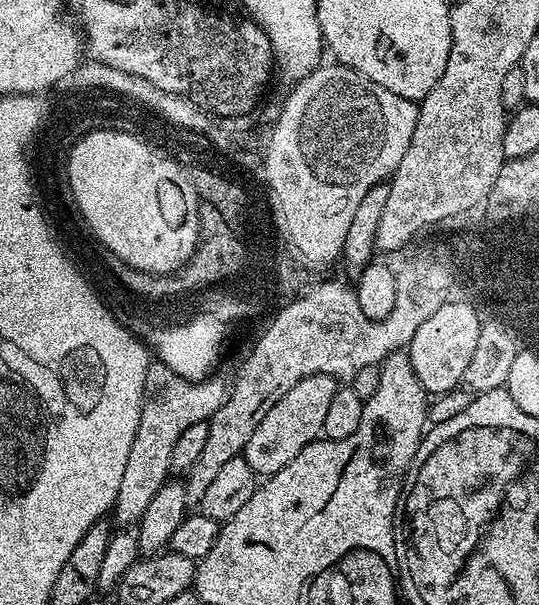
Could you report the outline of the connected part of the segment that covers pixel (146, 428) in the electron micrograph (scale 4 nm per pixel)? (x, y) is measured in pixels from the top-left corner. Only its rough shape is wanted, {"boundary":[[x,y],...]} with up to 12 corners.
{"boundary":[[150,361],[139,428],[111,518],[138,522],[170,477],[171,448],[225,403],[192,382]]}

